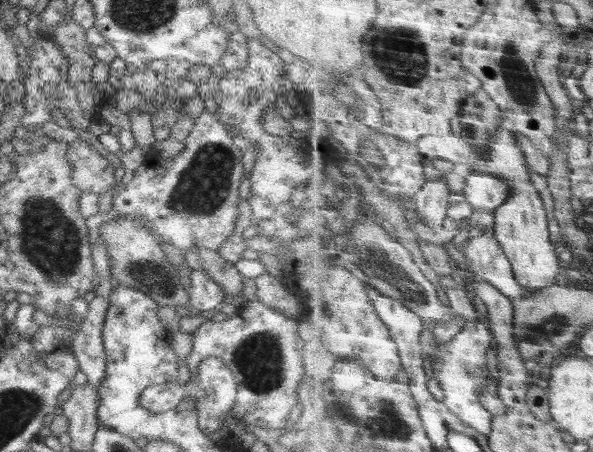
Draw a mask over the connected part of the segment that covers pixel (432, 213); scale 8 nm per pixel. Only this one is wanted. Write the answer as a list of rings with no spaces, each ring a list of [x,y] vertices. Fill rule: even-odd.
[[[446,180],[428,182],[414,197],[420,218],[433,230],[443,228],[450,206],[451,187]]]

